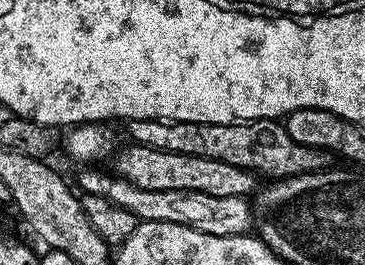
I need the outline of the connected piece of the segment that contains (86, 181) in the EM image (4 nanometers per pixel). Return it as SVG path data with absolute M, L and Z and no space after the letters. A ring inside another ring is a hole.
M82 168L78 174L77 189L83 195L91 194L106 198L112 204L132 212L143 222L167 222L168 224L180 224L192 228L196 232L204 232L212 236L236 236L237 234L250 234L256 222L256 215L251 203L246 198L236 196L208 196L208 192L148 192L148 188L138 188L128 180L118 177L113 172L98 170L102 168Z

